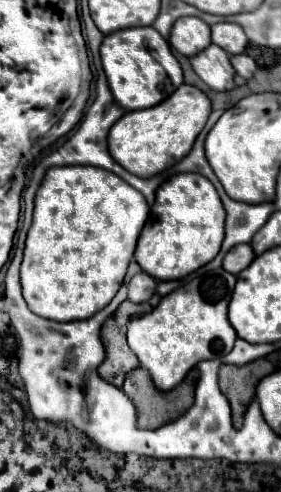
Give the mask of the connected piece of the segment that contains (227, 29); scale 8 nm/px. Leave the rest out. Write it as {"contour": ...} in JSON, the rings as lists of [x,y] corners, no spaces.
{"contour":[[[216,23],[212,25],[212,43],[226,49],[230,55],[238,55],[246,51],[248,37],[238,23]]]}

